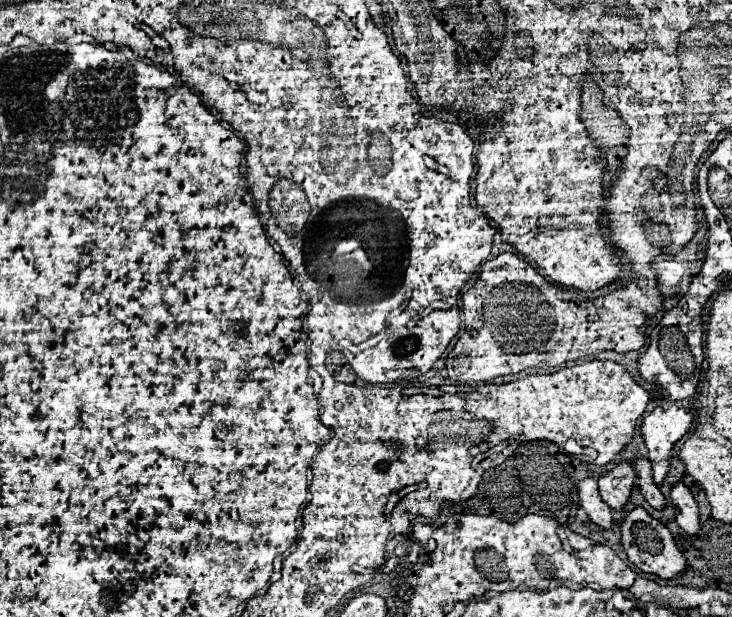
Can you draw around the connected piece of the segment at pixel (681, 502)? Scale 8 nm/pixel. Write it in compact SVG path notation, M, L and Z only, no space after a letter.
M674 484L670 492L670 502L676 510L676 524L692 538L700 536L700 520L698 520L698 504L692 496L692 492L682 484Z

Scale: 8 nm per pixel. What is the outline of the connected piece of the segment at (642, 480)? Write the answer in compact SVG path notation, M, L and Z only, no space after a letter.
M646 458L638 460L638 462L636 462L636 470L638 470L638 486L640 486L642 496L646 498L646 502L648 502L652 508L662 510L662 508L666 506L666 498L662 496L660 488L654 484L650 460L646 460Z

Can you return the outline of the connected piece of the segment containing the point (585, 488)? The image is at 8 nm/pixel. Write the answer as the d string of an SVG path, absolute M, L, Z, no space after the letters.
M586 478L580 482L580 504L586 510L586 514L590 516L590 520L600 526L600 528L612 528L614 520L612 520L612 510L608 508L608 504L600 498L598 494L598 484L594 478Z

